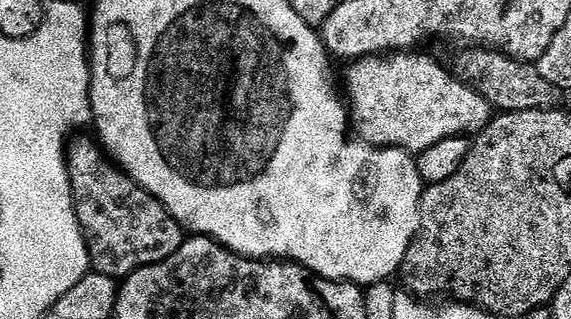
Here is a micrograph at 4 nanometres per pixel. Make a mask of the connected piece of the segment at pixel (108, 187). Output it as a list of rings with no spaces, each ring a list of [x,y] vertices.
[[[82,136],[71,137],[66,147],[66,171],[70,177],[74,211],[86,241],[86,251],[90,257],[93,273],[121,280],[148,264],[168,260],[168,256],[172,256],[172,252],[176,252],[176,248],[182,246],[184,241],[182,225],[166,211],[160,200],[156,200],[156,196],[140,188],[127,174],[118,169],[93,137],[90,137],[91,139],[78,137]]]

